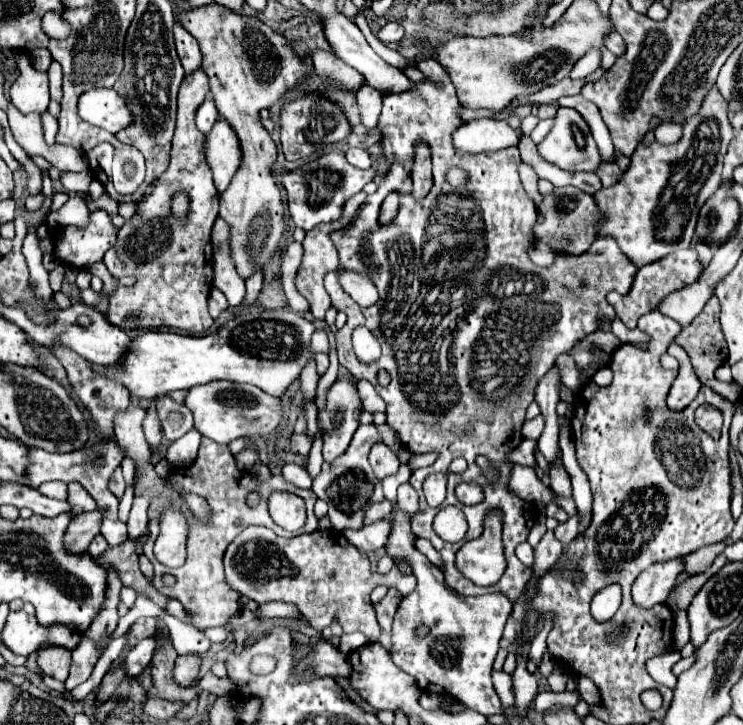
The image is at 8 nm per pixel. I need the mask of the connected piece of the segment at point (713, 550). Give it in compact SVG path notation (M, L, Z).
M719 541L719 543L713 543L713 545L705 545L705 547L699 547L697 551L689 553L689 555L683 555L683 571L685 573L701 573L701 571L707 571L713 563L713 559L727 547L725 541Z

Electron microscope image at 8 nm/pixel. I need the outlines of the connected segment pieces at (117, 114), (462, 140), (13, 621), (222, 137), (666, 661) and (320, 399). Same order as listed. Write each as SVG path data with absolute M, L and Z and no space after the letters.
M95 87L79 97L79 117L91 125L117 133L131 123L129 107L113 89Z
M473 119L453 133L453 143L465 153L481 153L517 145L519 137L517 131L507 125L507 121Z
M11 611L7 617L7 625L3 629L3 643L17 655L29 655L37 651L43 643L59 645L73 649L77 645L79 635L69 631L65 625L41 627L35 617L27 615L25 611Z
M225 119L215 121L213 129L205 137L203 153L213 173L215 187L219 193L223 193L229 187L231 179L235 177L237 169L241 167L241 159L243 159L241 143L237 139L235 129L229 125L229 121Z
M671 651L671 653L661 653L661 655L655 655L647 661L647 671L649 675L659 683L659 685L665 685L669 689L675 687L677 683L677 677L671 673L671 667L681 659L679 651Z
M331 348L328 354L330 359L329 368L326 373L319 379L317 387L316 406L318 413L324 410L326 407L326 392L336 381L338 369L340 367L337 350L335 348Z

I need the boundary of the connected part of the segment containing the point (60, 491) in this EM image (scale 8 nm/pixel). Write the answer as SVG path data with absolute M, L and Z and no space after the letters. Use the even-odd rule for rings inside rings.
M49 481L49 483L43 483L43 485L37 487L37 491L39 491L41 495L55 497L55 499L61 499L61 501L67 499L67 485L61 483L61 481Z

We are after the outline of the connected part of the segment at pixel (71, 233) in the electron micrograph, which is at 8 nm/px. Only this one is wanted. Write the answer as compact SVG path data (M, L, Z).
M95 211L87 231L77 227L63 227L57 233L55 257L63 265L73 265L75 269L89 269L93 263L101 261L107 249L115 245L117 229L109 225L105 211Z

